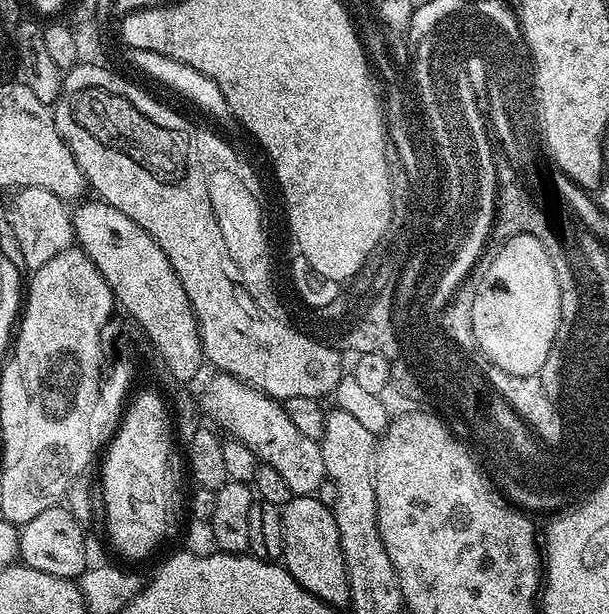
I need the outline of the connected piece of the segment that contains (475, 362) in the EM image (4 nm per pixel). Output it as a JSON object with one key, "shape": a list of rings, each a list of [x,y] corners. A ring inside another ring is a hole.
{"shape":[[[468,274],[463,279],[463,283],[459,285],[459,289],[452,295],[451,301],[441,314],[441,325],[453,336],[455,345],[460,351],[466,352],[465,357],[476,370],[484,375],[490,383],[491,389],[495,393],[500,394],[513,409],[518,410],[523,415],[524,422],[531,427],[536,435],[547,434],[547,438],[555,438],[555,434],[559,434],[559,419],[555,418],[558,411],[556,399],[547,402],[547,398],[543,398],[544,391],[549,387],[548,383],[534,374],[526,378],[525,376],[513,376],[509,372],[505,372],[501,368],[497,368],[488,360],[483,353],[476,348],[475,340],[471,336],[471,313],[473,312],[473,300],[477,296],[477,288],[481,284],[479,274]]]}

